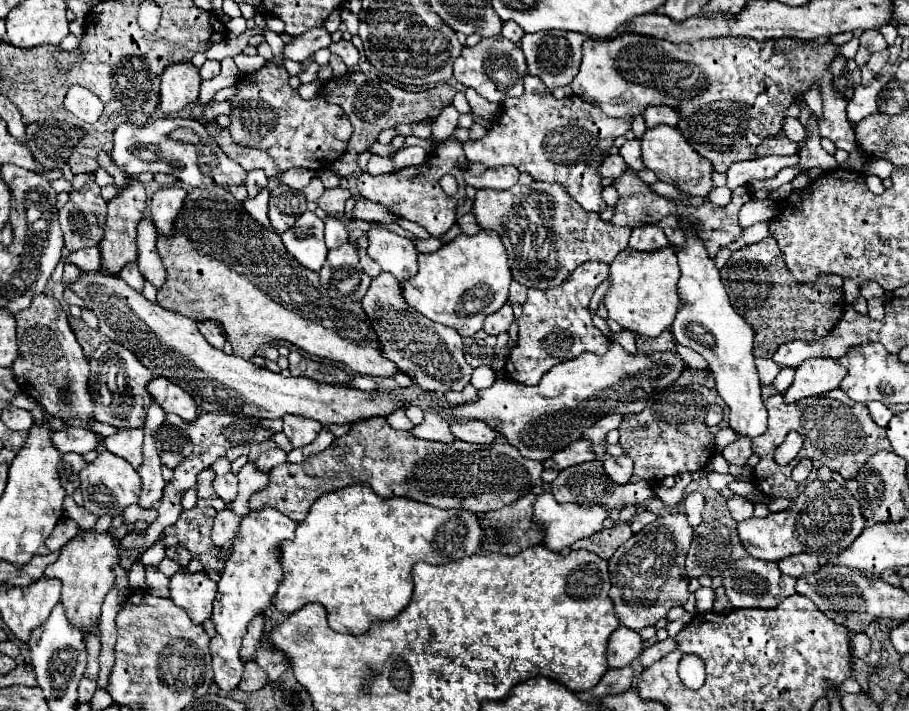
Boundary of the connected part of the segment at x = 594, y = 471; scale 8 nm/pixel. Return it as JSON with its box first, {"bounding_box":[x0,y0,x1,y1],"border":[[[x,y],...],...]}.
{"bounding_box":[552,460,654,522],"border":[[[592,460],[592,462],[582,462],[582,464],[576,464],[576,466],[570,466],[570,468],[562,470],[558,474],[558,478],[552,482],[552,494],[558,502],[572,502],[572,504],[580,504],[580,506],[602,504],[602,506],[606,506],[610,518],[616,522],[620,512],[626,506],[636,506],[636,504],[642,504],[642,502],[652,498],[654,482],[652,480],[638,480],[638,482],[628,482],[626,486],[616,484],[604,472],[602,462]]]}

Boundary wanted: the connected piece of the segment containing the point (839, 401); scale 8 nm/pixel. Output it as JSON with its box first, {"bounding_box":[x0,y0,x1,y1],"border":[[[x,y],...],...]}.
{"bounding_box":[752,388,892,500],"border":[[[834,388],[834,390],[830,390],[822,396],[802,398],[794,404],[786,404],[784,394],[774,394],[764,404],[766,404],[766,410],[768,410],[768,430],[762,436],[752,440],[754,454],[760,456],[760,462],[758,462],[758,466],[754,468],[754,474],[752,474],[752,484],[756,484],[758,490],[764,492],[770,498],[794,500],[804,490],[804,484],[806,484],[806,482],[798,484],[798,482],[792,480],[790,472],[794,468],[794,462],[782,466],[774,460],[774,448],[782,442],[782,438],[790,430],[796,430],[804,438],[802,450],[798,452],[796,460],[810,458],[814,462],[814,466],[826,464],[832,470],[838,470],[844,478],[856,476],[858,468],[872,454],[880,452],[880,450],[892,450],[888,436],[886,436],[886,430],[872,420],[866,404],[854,402],[840,388]]]}

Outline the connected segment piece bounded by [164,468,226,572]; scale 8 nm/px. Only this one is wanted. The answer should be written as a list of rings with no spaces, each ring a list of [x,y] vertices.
[[[206,468],[198,474],[198,482],[196,482],[196,490],[198,490],[198,502],[196,502],[196,508],[192,510],[184,510],[182,512],[182,518],[178,518],[176,526],[170,526],[164,530],[166,536],[176,536],[180,540],[180,544],[186,546],[186,550],[192,554],[192,558],[200,560],[202,566],[204,566],[204,572],[222,572],[224,570],[224,558],[220,556],[220,548],[212,542],[210,538],[210,532],[212,532],[212,522],[216,518],[216,514],[220,510],[226,508],[224,500],[216,496],[216,492],[212,490],[212,480],[214,480],[214,470],[212,468]]]

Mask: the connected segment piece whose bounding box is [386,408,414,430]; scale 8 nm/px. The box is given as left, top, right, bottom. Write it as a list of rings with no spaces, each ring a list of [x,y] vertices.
[[[400,408],[394,410],[386,420],[388,420],[388,424],[390,424],[392,428],[396,428],[396,430],[410,430],[410,426],[414,426],[414,424],[406,418],[404,408],[402,408],[402,410],[400,410]]]

